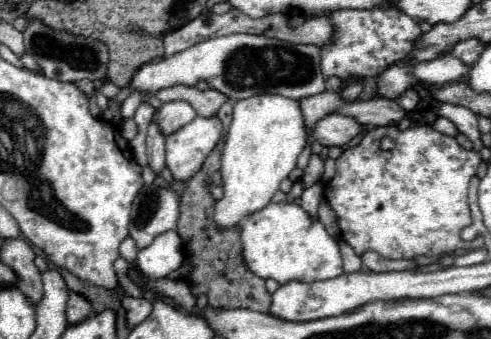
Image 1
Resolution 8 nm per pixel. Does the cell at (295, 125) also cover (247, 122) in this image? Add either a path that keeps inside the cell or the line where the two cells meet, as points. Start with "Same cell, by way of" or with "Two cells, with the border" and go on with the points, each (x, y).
Same cell, by way of (262, 135)

